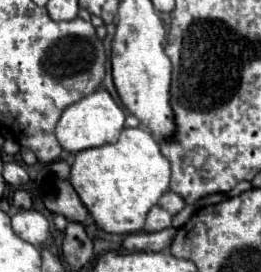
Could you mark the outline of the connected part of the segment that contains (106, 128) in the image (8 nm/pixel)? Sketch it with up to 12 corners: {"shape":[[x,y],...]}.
{"shape":[[105,89],[63,111],[63,149],[115,143],[123,109]]}

